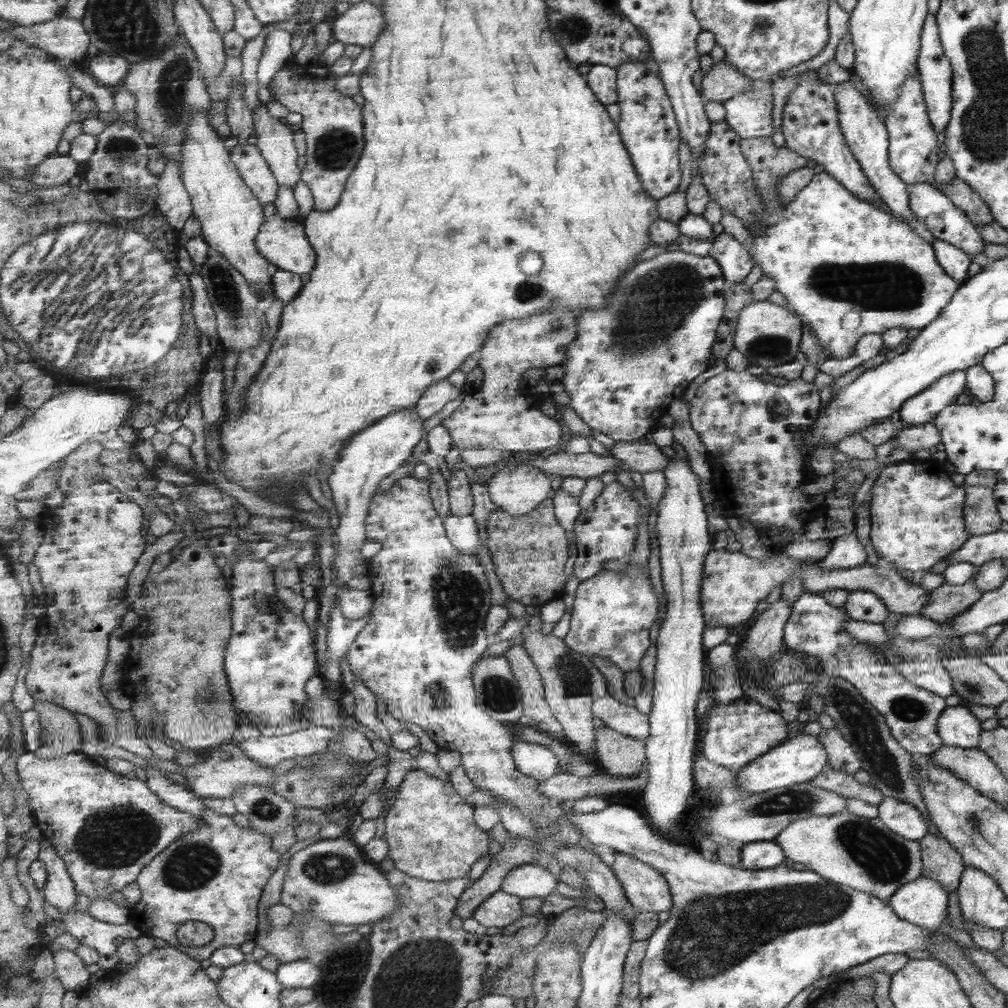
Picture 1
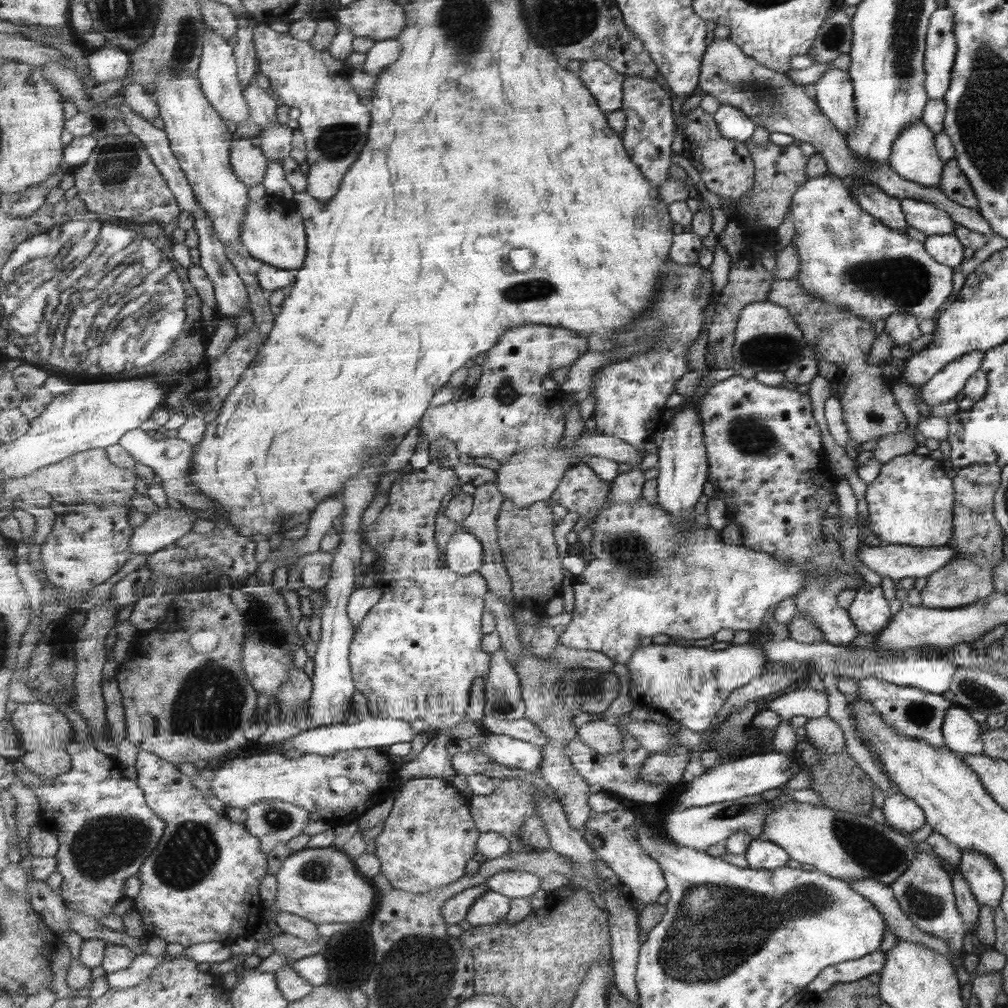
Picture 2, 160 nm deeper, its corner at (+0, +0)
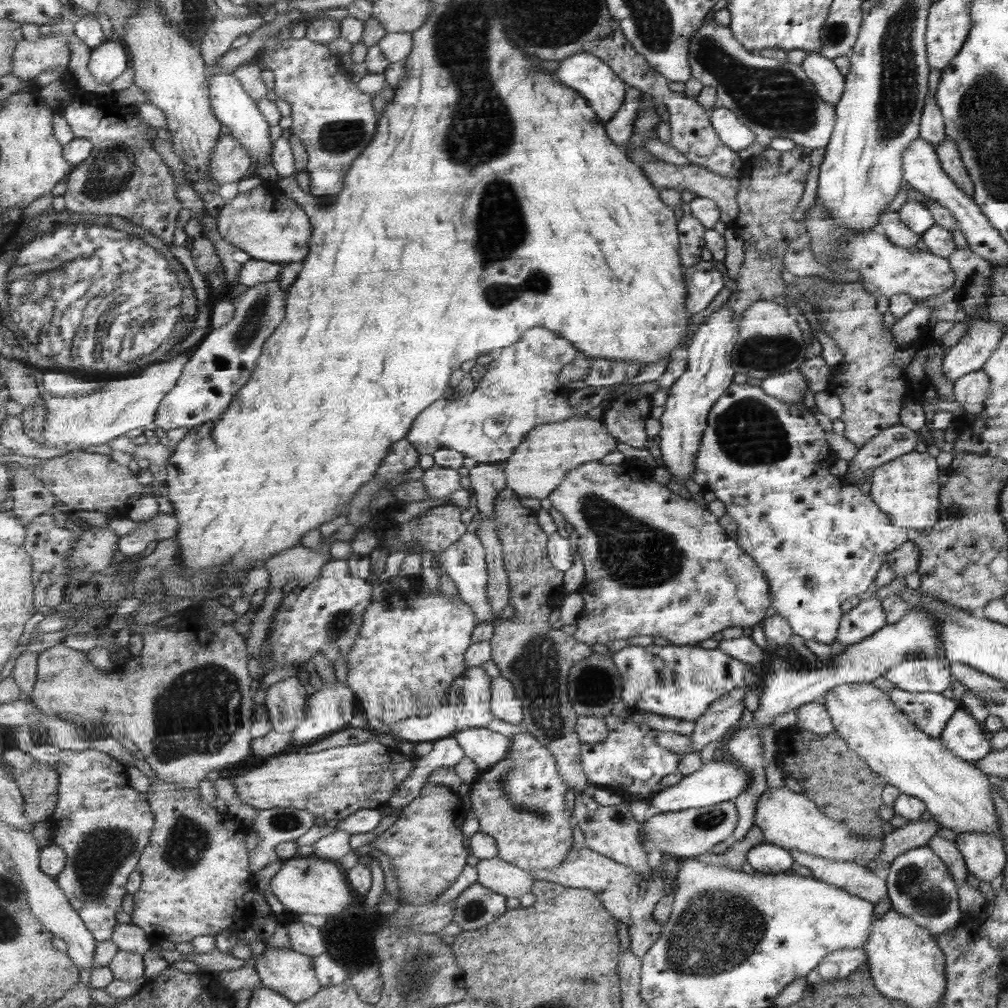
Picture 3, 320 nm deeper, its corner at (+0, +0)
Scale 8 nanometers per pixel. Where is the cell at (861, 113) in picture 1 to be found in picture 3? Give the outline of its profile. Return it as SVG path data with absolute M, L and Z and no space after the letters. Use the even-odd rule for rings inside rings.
M809 51L801 62L801 68L813 82L818 95L834 106L844 89L844 77L838 73L835 64L815 51Z

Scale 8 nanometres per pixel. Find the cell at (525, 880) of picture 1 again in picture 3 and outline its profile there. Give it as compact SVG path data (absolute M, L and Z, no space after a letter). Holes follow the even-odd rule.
M499 856L480 859L476 867L479 883L506 898L520 899L525 894L532 893L535 886L535 878L531 873Z

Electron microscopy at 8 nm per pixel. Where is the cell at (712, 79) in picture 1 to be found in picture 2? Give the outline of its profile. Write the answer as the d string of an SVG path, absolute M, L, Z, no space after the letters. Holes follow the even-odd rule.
M731 37L725 40L714 39L707 47L703 64L701 64L700 83L698 88L705 94L712 94L723 105L734 106L742 110L749 118L764 126L770 134L780 132L792 136L799 142L807 142L813 146L815 153L819 153L828 166L828 174L839 179L861 178L866 182L893 196L897 201L916 199L927 202L945 211L952 221L964 226L971 232L991 235L989 223L979 214L978 209L960 206L948 200L939 188L924 187L899 178L889 164L868 164L866 160L853 158L852 152L847 148L844 136L834 127L834 124L816 106L813 96L808 88L794 83L784 72L775 72L759 64L755 58L746 56L743 49L736 45Z

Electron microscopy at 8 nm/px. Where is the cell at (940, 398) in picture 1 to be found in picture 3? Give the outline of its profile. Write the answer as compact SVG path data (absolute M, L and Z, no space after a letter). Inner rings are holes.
M975 320L975 322L971 323L958 343L949 347L948 351L944 354L942 372L945 378L953 382L966 372L982 370L984 362L994 350L997 350L1004 331L1004 324L1001 323L983 320Z

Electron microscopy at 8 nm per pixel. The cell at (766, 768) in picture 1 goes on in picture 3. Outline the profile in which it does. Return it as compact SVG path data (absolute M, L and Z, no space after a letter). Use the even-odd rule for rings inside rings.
M711 760L703 765L701 770L684 776L681 782L663 789L648 799L649 815L713 807L725 801L734 801L743 792L743 789L747 788L751 777L750 770L738 764Z

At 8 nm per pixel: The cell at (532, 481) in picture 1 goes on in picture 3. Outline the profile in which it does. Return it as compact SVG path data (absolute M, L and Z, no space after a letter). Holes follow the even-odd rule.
M572 417L565 422L543 424L531 430L526 440L516 450L513 457L506 461L504 472L508 479L508 488L518 496L547 498L557 490L569 475L579 466L591 461L600 461L607 454L617 450L617 438L613 437L608 426L601 419Z

